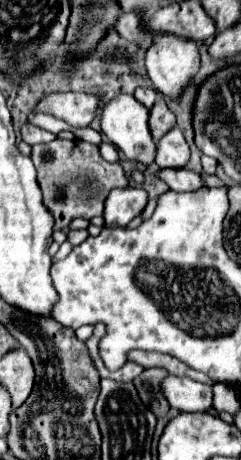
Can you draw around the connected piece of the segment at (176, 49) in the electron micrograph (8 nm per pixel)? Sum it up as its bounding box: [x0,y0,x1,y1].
[144,36,200,100]

